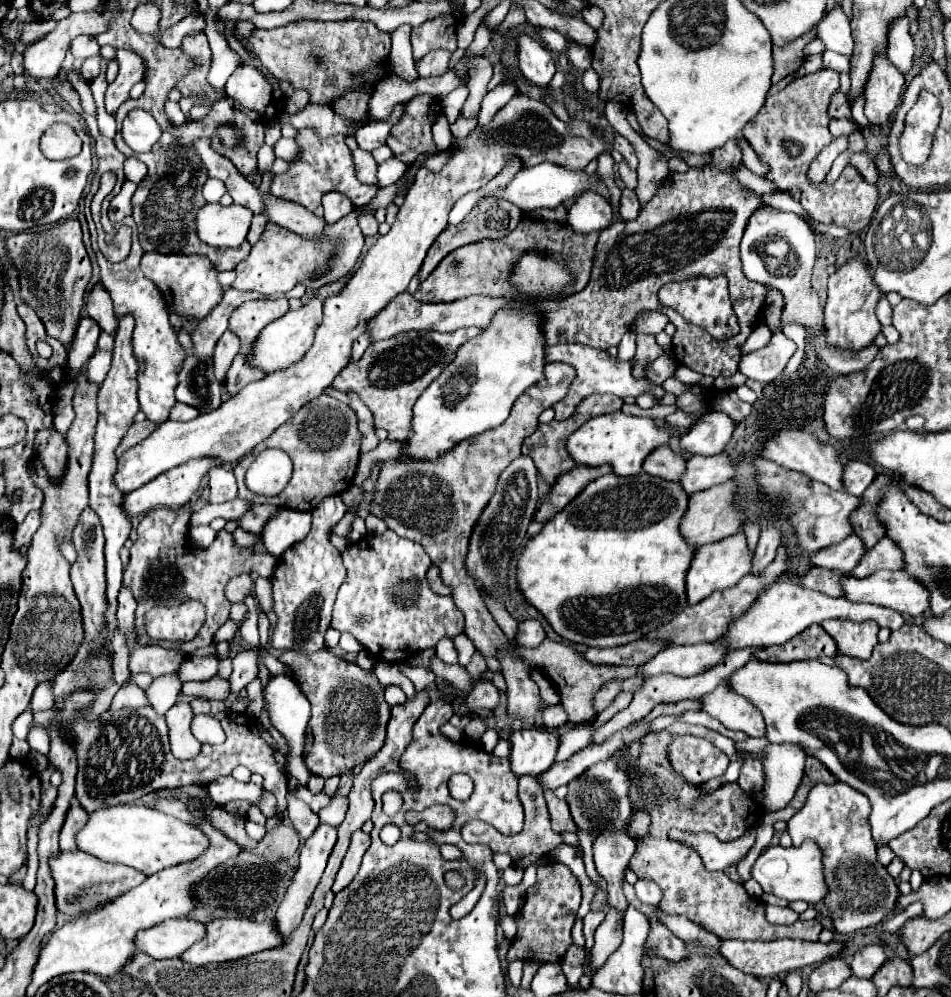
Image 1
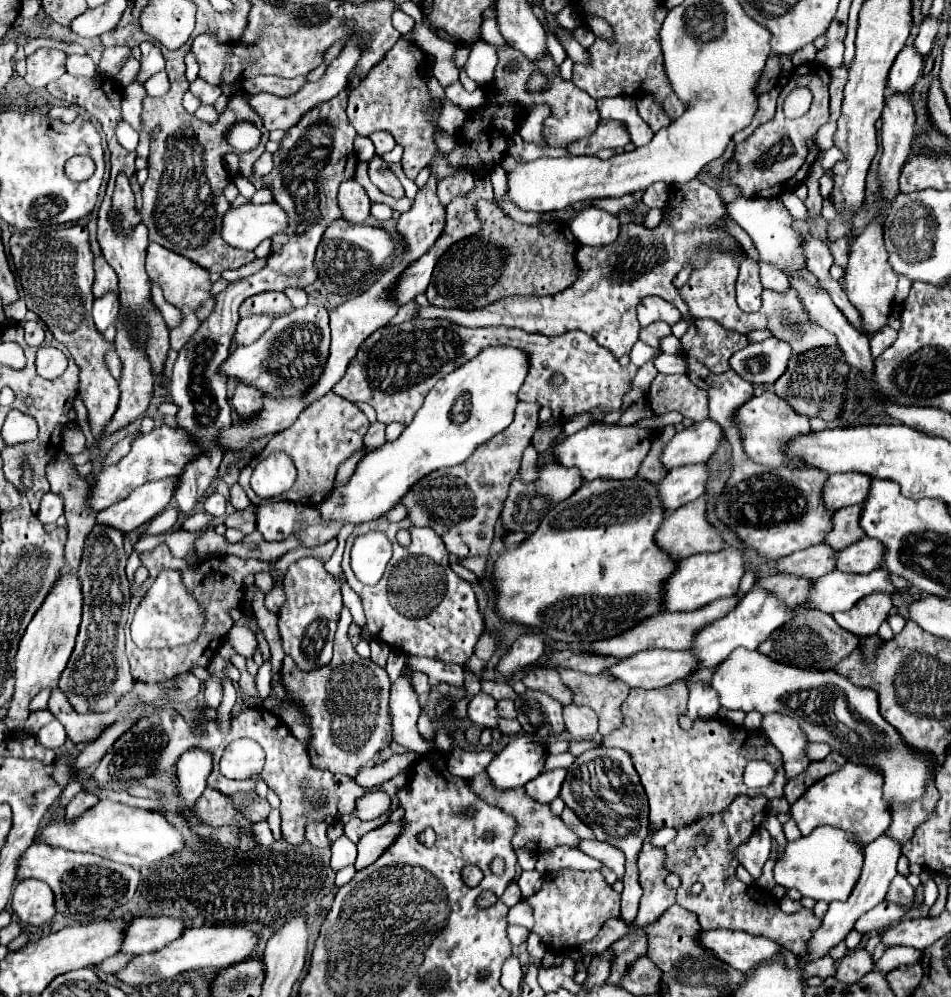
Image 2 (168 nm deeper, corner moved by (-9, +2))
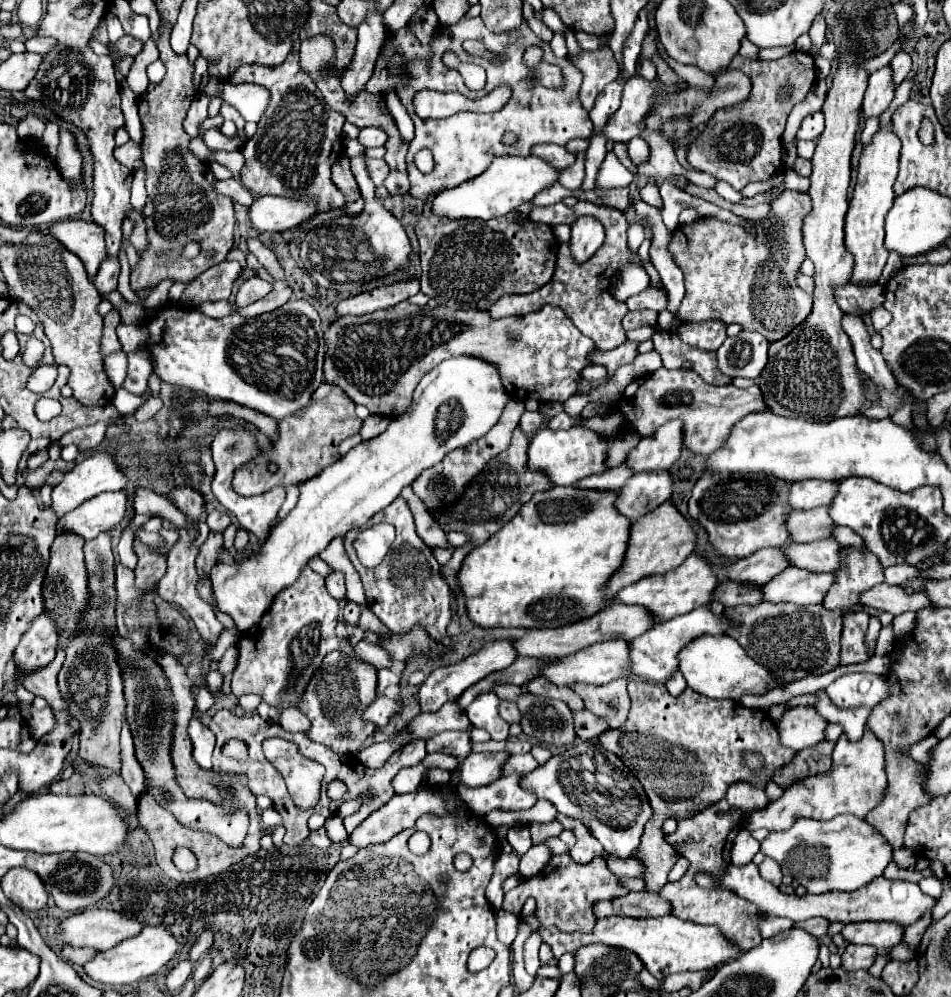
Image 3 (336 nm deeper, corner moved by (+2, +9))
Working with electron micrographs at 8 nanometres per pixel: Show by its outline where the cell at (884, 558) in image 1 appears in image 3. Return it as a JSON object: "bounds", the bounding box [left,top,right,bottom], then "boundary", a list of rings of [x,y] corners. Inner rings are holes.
{"bounds":[786,537,842,573],"boundary":[[[828,537],[814,543],[790,543],[786,547],[786,555],[790,555],[792,565],[808,571],[830,571],[836,573],[842,565],[842,545]]]}

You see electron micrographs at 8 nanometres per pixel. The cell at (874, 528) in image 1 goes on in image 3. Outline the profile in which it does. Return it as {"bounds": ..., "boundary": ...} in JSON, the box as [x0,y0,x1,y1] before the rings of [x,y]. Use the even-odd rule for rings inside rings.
{"bounds":[786,507,834,543],"boundary":[[[816,507],[810,511],[792,511],[788,515],[786,527],[790,531],[790,541],[794,543],[812,543],[826,539],[834,531],[834,521],[830,519],[830,507]]]}

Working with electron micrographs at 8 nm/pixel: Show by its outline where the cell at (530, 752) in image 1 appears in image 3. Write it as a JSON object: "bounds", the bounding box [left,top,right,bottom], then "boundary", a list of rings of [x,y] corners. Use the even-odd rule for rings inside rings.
{"bounds":[460,751,510,787],"boundary":[[[508,751],[502,753],[470,753],[460,767],[460,783],[466,787],[484,787],[502,777],[504,765],[510,759]]]}

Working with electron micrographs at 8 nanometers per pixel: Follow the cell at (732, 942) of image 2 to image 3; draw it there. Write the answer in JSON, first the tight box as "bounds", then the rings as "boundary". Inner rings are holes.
{"bounds":[538,915,740,981],"boundary":[[[674,915],[668,917],[648,917],[648,919],[632,919],[632,917],[606,917],[598,919],[596,927],[590,933],[562,933],[556,927],[538,929],[542,941],[548,943],[558,959],[566,951],[576,951],[590,943],[604,943],[610,947],[624,947],[630,949],[640,957],[644,967],[658,979],[664,981],[670,973],[680,971],[704,971],[720,967],[722,963],[736,959],[740,955],[740,947],[730,943],[728,937],[716,925],[698,925],[692,921],[676,919]]]}

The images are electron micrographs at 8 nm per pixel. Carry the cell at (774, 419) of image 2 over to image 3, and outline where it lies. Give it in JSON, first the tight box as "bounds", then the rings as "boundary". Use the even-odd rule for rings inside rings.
{"bounds":[618,367,770,455],"boundary":[[[666,367],[632,381],[618,401],[618,407],[630,427],[636,429],[642,437],[652,435],[656,427],[660,427],[668,419],[682,419],[684,447],[700,455],[710,455],[718,451],[728,441],[734,423],[738,423],[742,417],[770,411],[758,385],[752,385],[748,389],[738,389],[734,385],[716,387],[702,381],[700,375],[696,375],[694,371],[670,371]]]}

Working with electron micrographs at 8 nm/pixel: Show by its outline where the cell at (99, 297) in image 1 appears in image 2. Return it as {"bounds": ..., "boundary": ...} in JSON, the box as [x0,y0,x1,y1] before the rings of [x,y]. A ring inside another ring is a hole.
{"bounds":[93,254,117,298],"boundary":[[[99,254],[99,256],[95,256],[95,284],[93,284],[93,294],[95,294],[95,298],[99,298],[107,290],[117,290],[117,274],[105,262],[103,254]]]}

